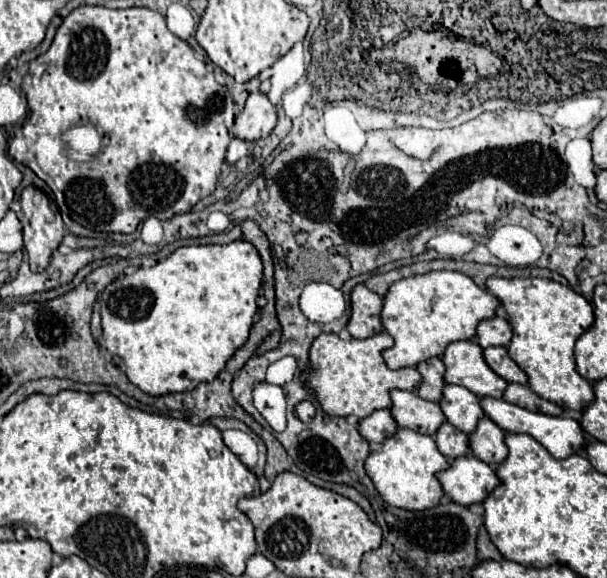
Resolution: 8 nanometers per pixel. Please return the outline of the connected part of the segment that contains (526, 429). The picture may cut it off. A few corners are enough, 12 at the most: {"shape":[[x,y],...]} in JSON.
{"shape":[[483,398],[499,428],[529,434],[553,458],[585,456],[585,430],[573,418]]}

